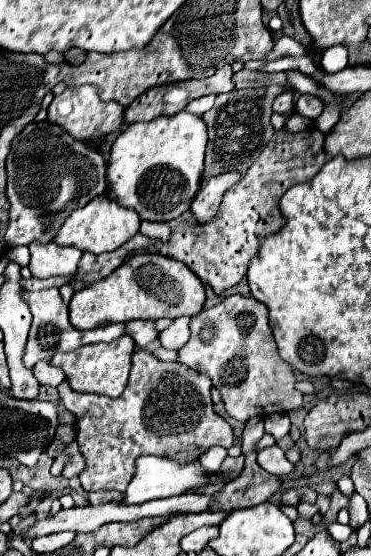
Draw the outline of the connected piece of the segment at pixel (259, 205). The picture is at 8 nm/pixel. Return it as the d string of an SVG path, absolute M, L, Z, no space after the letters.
M285 129L277 131L273 135L273 141L263 149L259 159L249 167L245 177L229 189L229 195L225 195L225 201L221 203L219 213L209 223L179 223L173 231L167 243L161 243L159 239L149 239L141 233L131 237L129 243L125 243L121 249L105 253L105 255L93 255L83 253L77 273L69 277L51 277L51 279L21 279L21 285L27 291L39 291L49 287L61 287L69 281L83 281L83 283L95 283L111 275L117 267L121 267L129 255L135 255L139 251L157 251L165 257L173 257L181 263L185 263L203 283L211 285L215 295L223 295L223 291L235 287L245 275L247 267L257 253L257 245L263 237L279 231L285 225L285 217L279 211L279 199L285 195L285 191L297 183L311 181L311 177L325 165L327 155L323 151L325 135L321 131L301 131L301 133L289 133Z

